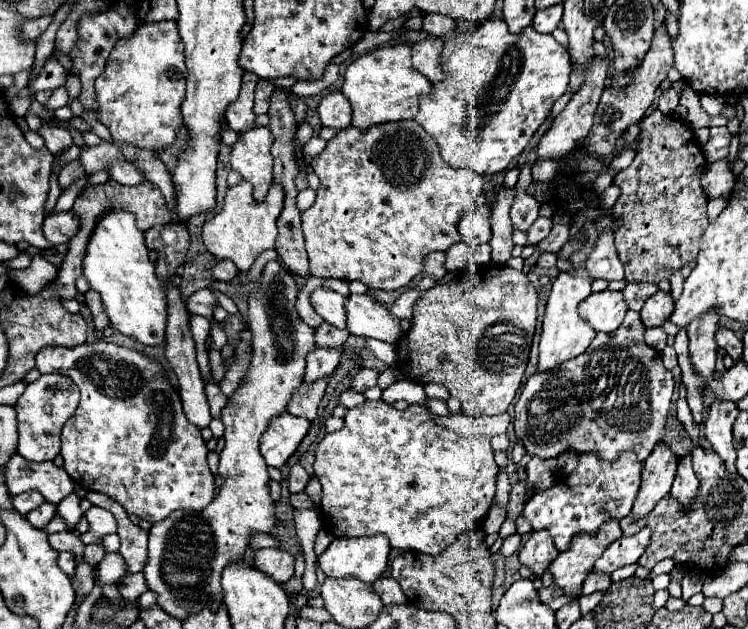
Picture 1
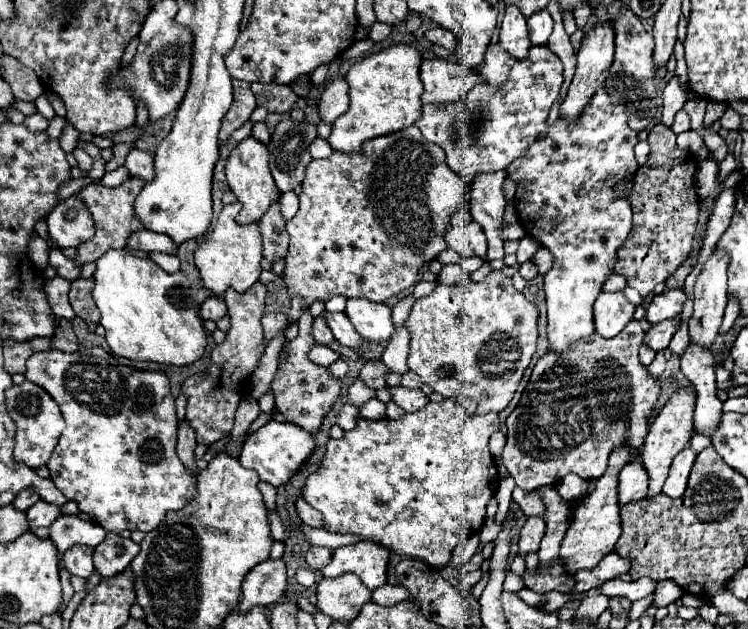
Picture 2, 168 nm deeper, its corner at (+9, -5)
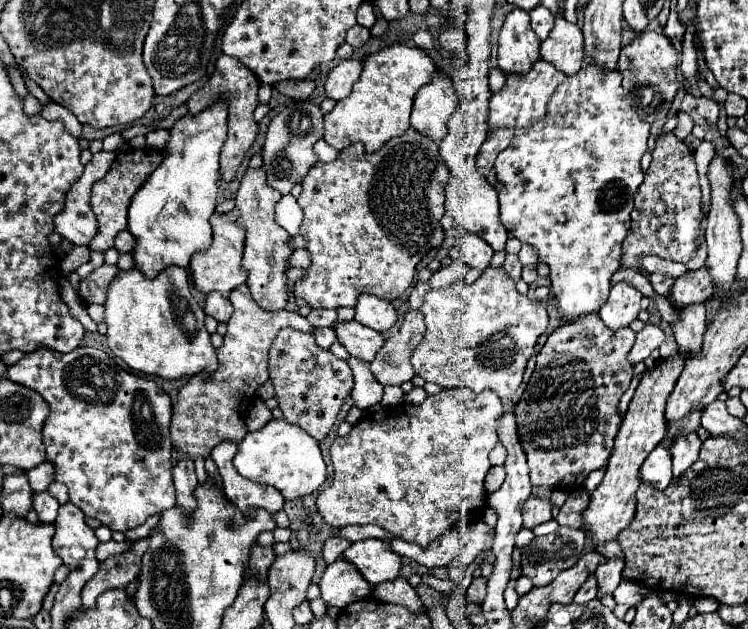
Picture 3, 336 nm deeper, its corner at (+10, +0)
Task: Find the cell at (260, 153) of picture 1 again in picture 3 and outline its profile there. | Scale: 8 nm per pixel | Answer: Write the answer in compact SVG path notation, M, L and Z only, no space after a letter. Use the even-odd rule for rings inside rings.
M249 168L241 180L241 186L237 190L235 204L241 212L239 224L245 226L247 230L247 240L245 240L245 254L243 254L243 270L247 272L247 286L253 296L253 300L263 308L263 310L283 310L289 294L287 294L287 270L289 270L289 260L295 248L291 246L291 236L275 222L275 204L279 202L281 194L273 192L273 188L267 186L265 182L265 170L253 170Z

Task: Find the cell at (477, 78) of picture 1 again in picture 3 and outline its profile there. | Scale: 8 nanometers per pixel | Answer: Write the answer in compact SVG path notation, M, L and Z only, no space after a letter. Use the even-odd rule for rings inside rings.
M539 60L537 64L533 64L533 70L529 74L507 76L503 90L493 94L489 100L491 132L493 132L493 128L505 128L505 126L521 130L521 128L525 128L525 124L533 124L533 120L541 120L541 116L545 116L545 106L547 106L551 94L555 92L555 88L561 84L563 78L565 78L565 74L559 72L553 64L549 64L545 60Z

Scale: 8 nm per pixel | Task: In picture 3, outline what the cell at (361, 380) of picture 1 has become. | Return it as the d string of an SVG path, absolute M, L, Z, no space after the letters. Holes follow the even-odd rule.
M409 310L405 314L403 326L397 334L385 340L385 346L371 362L371 372L383 386L395 384L401 386L403 382L413 380L415 372L411 366L411 354L421 344L427 328L423 322L423 314L419 310Z

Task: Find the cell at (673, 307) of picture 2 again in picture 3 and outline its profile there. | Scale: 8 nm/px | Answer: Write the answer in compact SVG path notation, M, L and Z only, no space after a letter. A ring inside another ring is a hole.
M705 268L685 272L683 276L677 278L669 302L673 306L687 306L687 304L697 304L697 302L707 302L713 296L713 288L715 288L713 278Z

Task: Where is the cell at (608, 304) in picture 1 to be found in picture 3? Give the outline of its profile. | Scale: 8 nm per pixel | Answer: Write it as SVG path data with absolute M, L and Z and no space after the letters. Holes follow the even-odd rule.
M619 282L611 288L611 294L607 302L601 306L599 316L613 330L625 328L637 318L641 310L641 298L643 294L635 286L627 282Z

